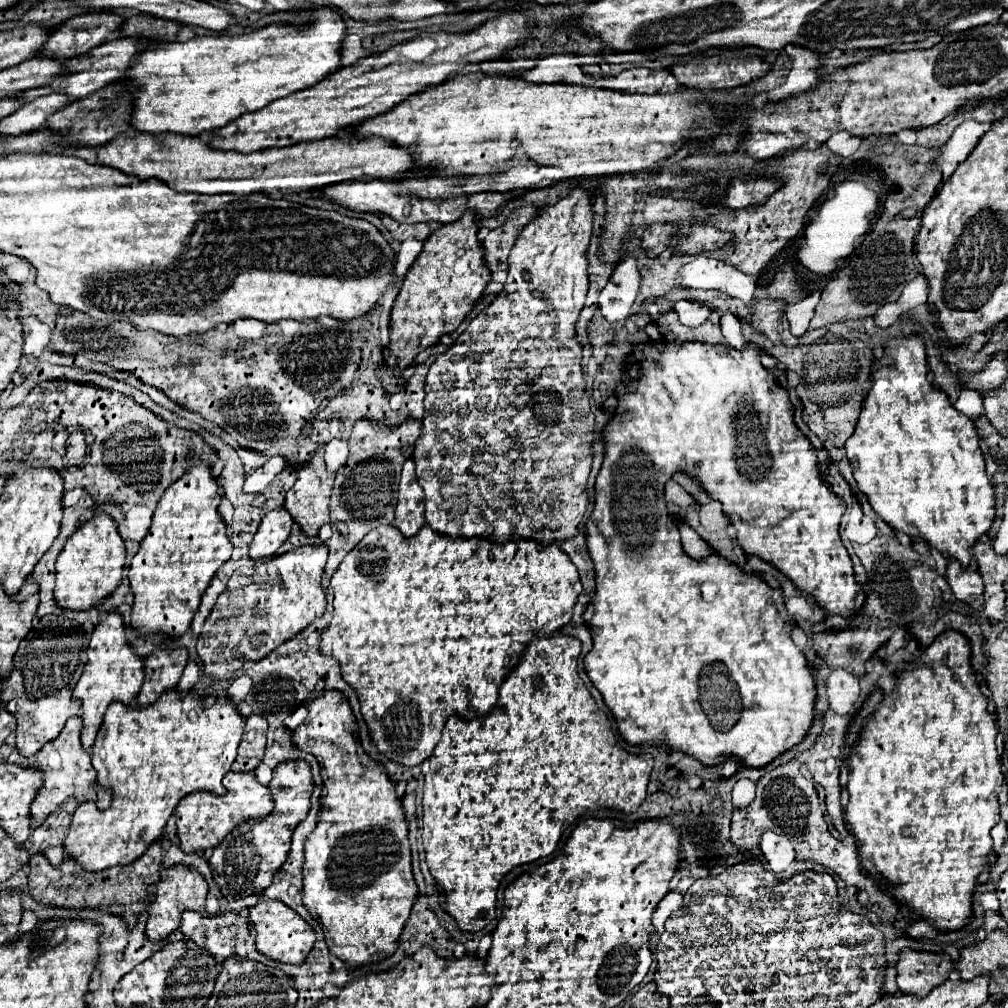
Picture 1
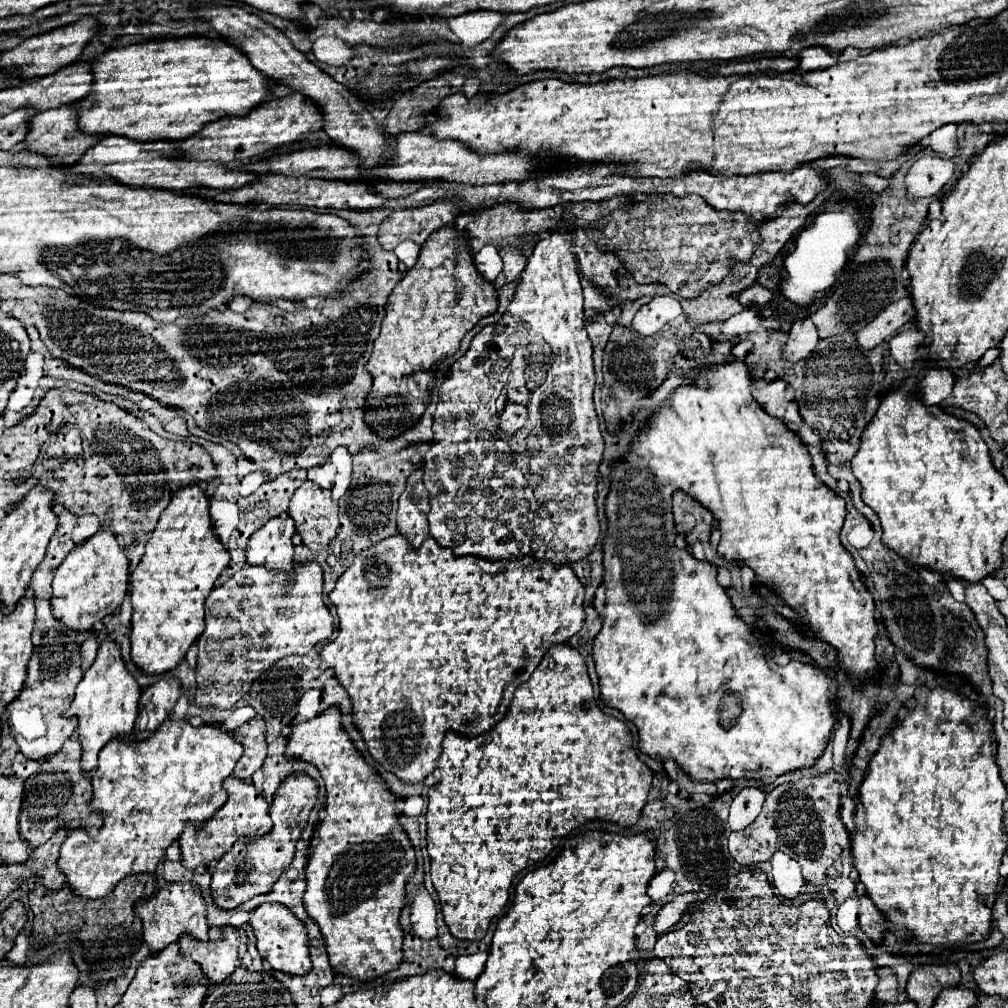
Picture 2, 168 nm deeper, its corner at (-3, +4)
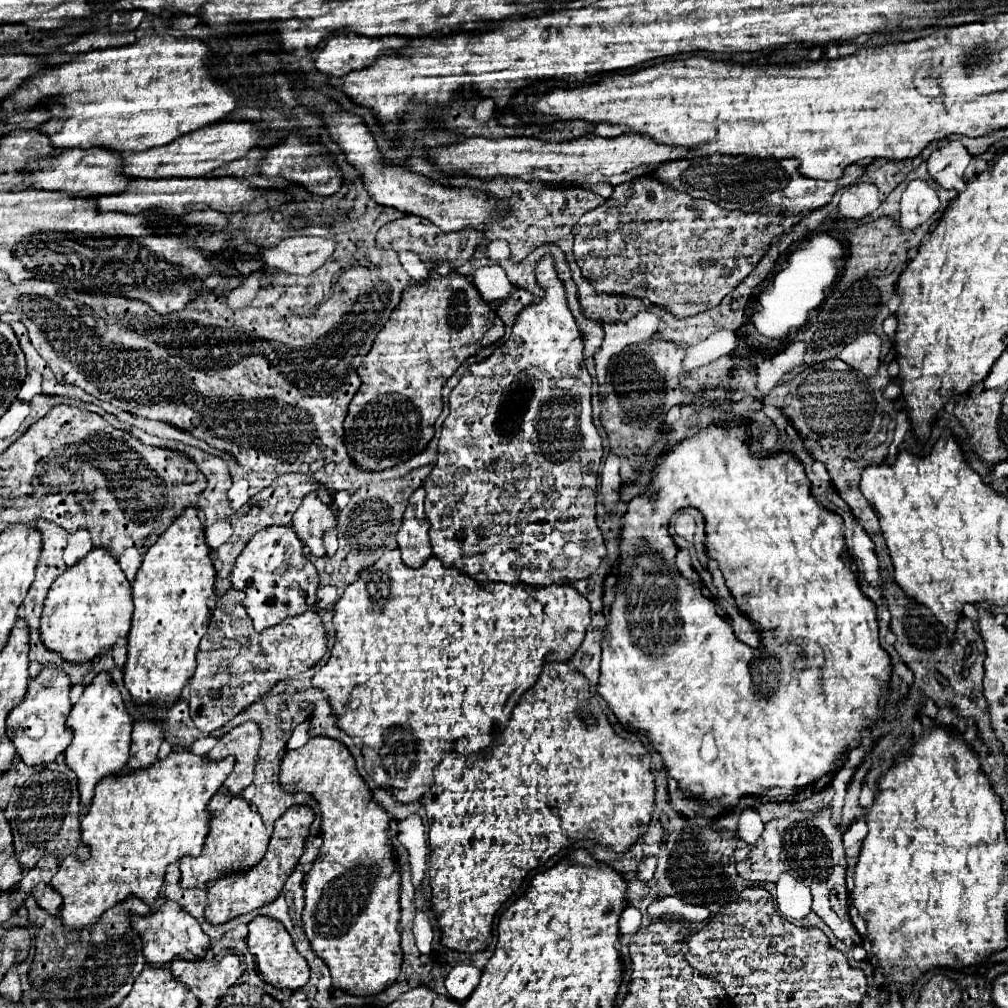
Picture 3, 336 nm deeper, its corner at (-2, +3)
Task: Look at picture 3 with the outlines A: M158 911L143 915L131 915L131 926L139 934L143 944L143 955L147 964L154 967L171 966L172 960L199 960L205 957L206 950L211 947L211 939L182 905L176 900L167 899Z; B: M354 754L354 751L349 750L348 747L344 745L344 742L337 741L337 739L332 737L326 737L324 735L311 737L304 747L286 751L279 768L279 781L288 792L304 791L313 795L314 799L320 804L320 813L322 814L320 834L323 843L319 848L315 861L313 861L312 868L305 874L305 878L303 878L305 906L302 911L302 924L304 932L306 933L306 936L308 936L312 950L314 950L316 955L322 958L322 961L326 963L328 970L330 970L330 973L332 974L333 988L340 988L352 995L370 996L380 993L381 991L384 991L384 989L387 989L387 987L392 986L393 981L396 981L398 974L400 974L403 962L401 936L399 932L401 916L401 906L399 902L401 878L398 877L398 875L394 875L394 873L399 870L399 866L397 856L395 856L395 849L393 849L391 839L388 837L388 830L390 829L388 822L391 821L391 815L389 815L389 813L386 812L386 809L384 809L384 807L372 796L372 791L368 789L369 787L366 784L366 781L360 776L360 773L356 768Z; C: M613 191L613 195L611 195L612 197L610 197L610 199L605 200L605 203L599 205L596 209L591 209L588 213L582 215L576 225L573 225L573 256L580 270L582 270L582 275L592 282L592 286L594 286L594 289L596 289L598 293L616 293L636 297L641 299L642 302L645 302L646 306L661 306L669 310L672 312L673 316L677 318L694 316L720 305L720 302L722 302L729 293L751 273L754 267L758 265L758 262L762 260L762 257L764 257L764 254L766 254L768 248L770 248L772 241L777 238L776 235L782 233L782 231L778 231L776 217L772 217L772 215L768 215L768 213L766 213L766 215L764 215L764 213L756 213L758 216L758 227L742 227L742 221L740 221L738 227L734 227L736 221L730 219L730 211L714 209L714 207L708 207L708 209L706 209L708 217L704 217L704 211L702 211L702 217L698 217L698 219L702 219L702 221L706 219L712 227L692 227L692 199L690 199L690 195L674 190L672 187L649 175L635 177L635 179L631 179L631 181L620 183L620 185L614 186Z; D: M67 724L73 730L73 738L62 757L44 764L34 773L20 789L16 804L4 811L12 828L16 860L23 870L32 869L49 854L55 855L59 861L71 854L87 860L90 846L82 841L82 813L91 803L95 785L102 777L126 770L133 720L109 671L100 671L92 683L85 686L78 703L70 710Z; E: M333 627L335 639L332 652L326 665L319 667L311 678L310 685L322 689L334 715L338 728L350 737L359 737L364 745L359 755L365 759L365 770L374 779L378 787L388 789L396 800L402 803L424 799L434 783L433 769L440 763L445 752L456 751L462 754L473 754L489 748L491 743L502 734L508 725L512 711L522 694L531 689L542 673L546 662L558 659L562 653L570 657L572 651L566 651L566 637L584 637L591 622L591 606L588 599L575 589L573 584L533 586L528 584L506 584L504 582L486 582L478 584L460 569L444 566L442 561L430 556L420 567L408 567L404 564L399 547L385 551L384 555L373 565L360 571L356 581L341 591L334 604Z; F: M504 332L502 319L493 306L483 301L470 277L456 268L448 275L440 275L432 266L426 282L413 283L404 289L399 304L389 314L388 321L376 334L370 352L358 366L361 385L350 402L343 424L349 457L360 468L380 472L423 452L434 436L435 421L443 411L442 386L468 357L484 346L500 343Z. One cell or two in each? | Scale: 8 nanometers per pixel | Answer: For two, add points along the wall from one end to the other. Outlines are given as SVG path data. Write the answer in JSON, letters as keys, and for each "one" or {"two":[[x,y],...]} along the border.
{"A":"one","B":"one","C":"one","D":{"two":[[62,756],[64,762],[76,776],[79,800],[84,808]]},"E":"one","F":"one"}

